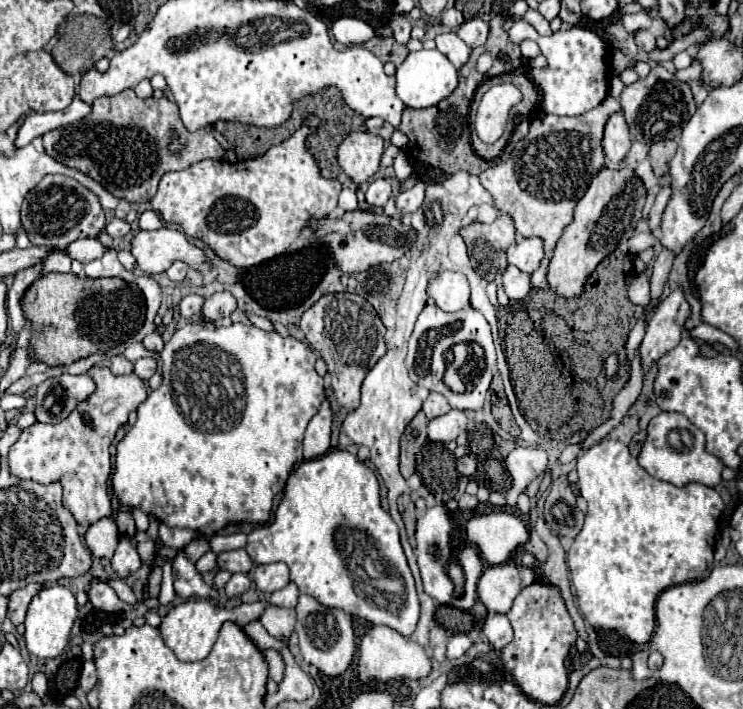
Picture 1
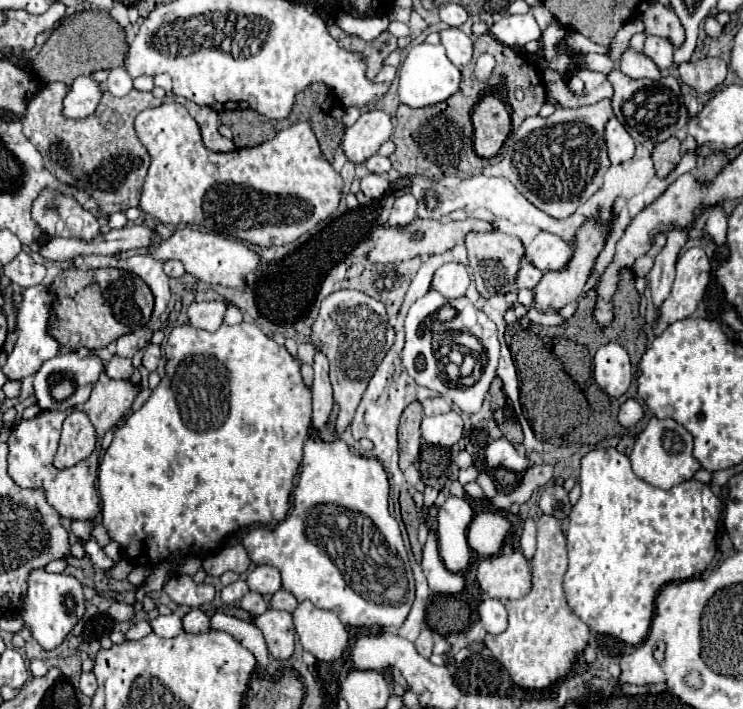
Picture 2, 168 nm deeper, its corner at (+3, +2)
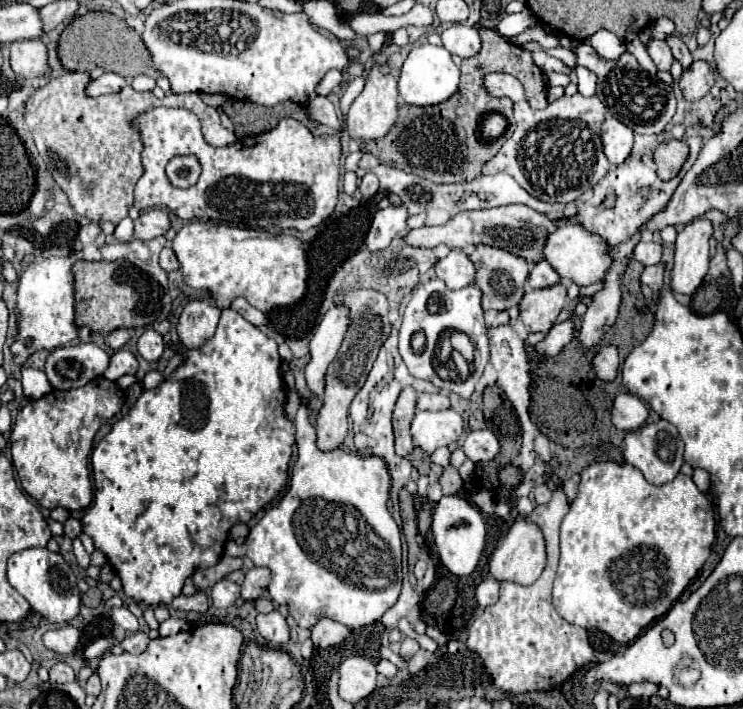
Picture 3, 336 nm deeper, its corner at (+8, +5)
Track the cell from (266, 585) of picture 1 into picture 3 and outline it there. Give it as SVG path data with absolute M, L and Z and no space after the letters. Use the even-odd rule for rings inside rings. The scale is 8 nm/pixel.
M253 567L251 571L247 571L245 581L241 585L241 599L255 601L263 597L269 581L271 581L271 571L267 567Z

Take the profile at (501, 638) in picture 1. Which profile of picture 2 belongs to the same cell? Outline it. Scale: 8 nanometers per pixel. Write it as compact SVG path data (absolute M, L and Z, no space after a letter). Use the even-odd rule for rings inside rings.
M486 598L480 608L478 608L478 614L480 614L480 622L484 626L484 630L488 634L502 634L506 630L506 608L500 600L494 600L494 598Z

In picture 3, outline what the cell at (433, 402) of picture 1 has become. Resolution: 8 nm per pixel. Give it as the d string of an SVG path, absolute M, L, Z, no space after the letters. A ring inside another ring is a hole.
M419 393L417 395L417 409L439 411L449 407L449 397L445 393Z

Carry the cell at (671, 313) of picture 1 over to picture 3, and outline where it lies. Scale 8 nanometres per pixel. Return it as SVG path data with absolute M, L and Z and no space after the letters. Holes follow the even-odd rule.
M697 217L683 225L675 241L675 265L673 265L673 289L677 293L693 295L701 285L709 269L709 237L713 235L713 223L705 217Z

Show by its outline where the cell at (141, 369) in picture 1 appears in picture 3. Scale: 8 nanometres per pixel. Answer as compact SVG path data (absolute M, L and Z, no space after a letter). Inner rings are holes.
M147 329L137 341L137 351L147 361L157 361L161 357L163 349L165 349L165 341L155 329Z

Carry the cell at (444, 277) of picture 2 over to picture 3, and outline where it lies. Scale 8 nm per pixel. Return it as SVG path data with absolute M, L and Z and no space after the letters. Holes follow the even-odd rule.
M453 249L445 259L441 259L435 265L435 273L437 273L437 277L441 277L445 281L445 285L449 289L461 289L461 287L467 287L473 283L475 265L467 257L465 251Z

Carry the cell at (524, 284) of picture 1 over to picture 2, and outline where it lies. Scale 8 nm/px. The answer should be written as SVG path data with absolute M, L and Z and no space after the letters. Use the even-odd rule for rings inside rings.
M522 260L522 268L518 270L518 276L516 276L516 288L534 288L542 278L542 272L538 268L534 268L530 262Z

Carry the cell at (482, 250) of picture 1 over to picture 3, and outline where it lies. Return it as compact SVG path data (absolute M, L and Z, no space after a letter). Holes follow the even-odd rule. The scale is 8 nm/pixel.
M477 245L475 251L469 255L469 259L475 263L477 275L475 285L483 291L483 309L495 309L495 311L507 311L513 305L519 305L523 293L525 293L525 281L529 277L529 263L521 257L515 257L503 249L495 249L489 245Z

